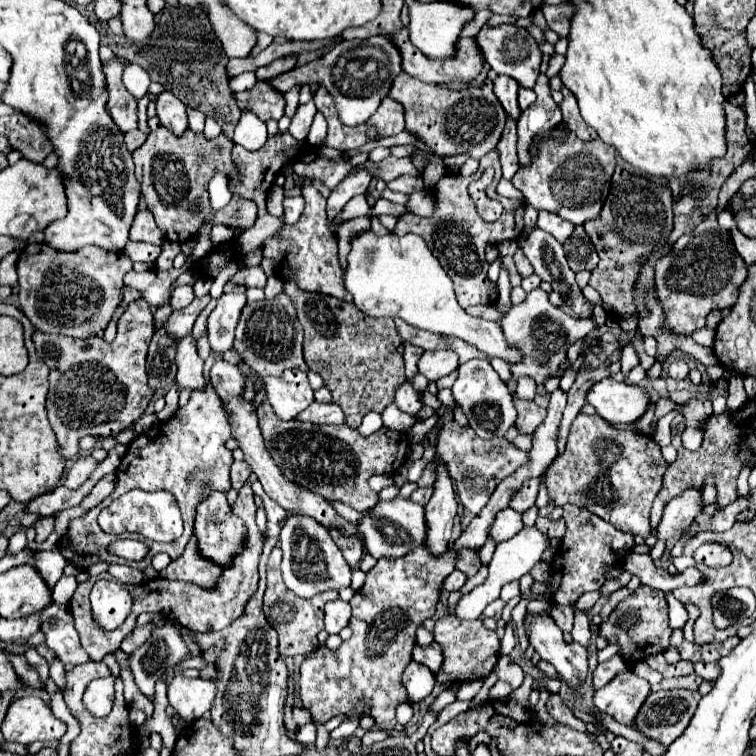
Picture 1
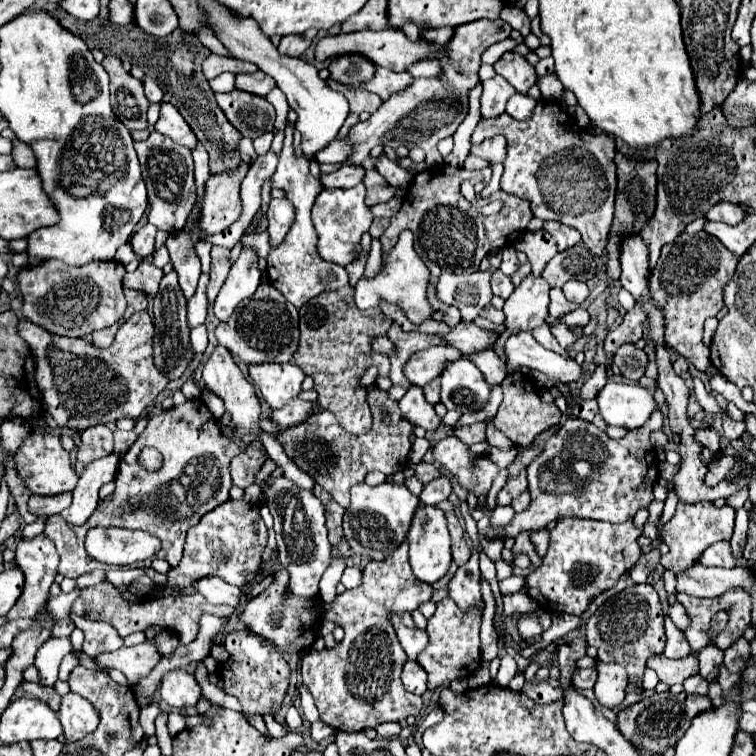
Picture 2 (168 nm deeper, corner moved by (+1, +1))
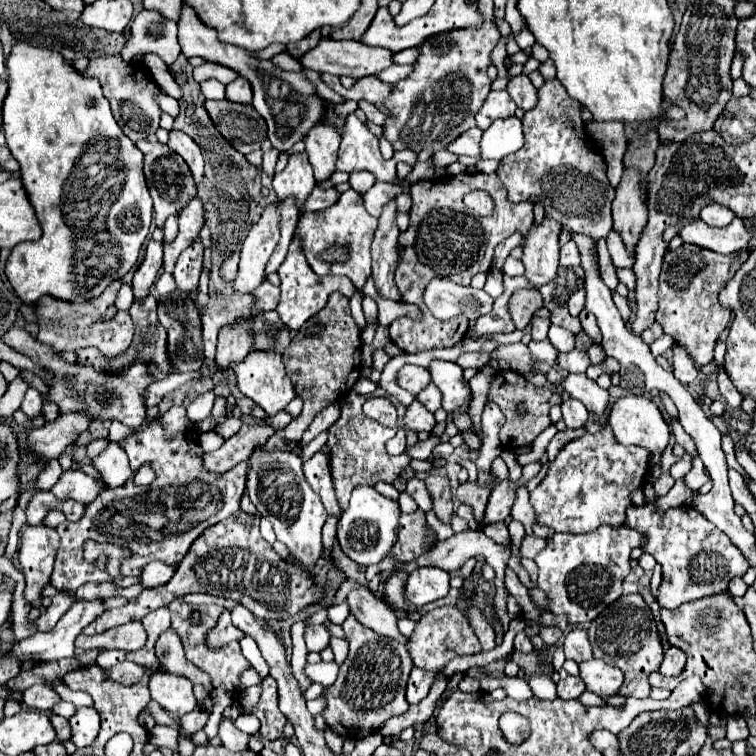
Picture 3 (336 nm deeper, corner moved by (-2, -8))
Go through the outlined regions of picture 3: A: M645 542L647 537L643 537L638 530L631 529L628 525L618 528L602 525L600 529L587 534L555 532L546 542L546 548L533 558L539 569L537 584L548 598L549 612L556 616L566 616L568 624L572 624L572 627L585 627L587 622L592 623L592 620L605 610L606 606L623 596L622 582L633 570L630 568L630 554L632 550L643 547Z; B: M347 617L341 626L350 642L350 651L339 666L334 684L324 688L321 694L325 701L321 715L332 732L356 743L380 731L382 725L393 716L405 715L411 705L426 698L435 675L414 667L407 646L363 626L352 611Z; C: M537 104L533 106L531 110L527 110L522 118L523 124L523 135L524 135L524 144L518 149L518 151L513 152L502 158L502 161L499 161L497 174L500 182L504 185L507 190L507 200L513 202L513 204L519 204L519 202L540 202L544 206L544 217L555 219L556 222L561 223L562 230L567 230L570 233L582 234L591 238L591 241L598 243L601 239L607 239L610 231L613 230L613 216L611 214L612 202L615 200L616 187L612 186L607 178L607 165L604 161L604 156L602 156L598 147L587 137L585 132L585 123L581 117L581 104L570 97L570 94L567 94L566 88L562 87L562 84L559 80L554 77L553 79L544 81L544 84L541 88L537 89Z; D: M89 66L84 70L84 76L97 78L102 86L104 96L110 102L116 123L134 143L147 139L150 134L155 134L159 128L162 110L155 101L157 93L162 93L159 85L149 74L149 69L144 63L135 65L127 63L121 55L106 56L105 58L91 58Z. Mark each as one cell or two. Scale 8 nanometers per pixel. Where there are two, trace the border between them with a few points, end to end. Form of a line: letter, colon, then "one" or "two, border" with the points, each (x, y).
A: one
B: two, border (413, 666), (409, 671), (405, 688), (405, 697), (410, 705)
C: one
D: one

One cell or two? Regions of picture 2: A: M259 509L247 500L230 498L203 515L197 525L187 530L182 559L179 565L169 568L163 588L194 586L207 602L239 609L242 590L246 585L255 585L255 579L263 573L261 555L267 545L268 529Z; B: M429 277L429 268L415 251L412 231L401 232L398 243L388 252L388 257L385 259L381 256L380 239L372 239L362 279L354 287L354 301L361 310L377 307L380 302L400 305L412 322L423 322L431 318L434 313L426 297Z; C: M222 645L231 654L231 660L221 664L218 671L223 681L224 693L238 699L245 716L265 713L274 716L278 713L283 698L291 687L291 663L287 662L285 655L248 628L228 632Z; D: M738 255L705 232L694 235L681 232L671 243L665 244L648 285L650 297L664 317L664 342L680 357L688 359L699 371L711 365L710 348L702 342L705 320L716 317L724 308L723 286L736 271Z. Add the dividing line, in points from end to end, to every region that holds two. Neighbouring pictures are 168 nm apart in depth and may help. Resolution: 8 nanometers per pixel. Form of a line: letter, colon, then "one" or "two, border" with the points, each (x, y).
A: two, border (194, 585), (197, 580), (204, 576), (214, 575), (242, 589)
B: two, border (384, 259), (380, 269), (373, 278), (362, 277)
C: one
D: one

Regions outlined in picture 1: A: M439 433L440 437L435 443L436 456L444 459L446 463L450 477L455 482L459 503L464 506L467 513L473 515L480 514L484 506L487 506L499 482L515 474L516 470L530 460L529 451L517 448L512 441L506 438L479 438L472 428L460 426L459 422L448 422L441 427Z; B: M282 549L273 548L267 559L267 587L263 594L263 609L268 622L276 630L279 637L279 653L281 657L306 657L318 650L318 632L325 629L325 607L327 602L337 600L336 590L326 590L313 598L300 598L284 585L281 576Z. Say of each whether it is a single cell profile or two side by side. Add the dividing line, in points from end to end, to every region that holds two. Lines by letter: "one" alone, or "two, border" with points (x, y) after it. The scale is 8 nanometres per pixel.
A: one
B: one

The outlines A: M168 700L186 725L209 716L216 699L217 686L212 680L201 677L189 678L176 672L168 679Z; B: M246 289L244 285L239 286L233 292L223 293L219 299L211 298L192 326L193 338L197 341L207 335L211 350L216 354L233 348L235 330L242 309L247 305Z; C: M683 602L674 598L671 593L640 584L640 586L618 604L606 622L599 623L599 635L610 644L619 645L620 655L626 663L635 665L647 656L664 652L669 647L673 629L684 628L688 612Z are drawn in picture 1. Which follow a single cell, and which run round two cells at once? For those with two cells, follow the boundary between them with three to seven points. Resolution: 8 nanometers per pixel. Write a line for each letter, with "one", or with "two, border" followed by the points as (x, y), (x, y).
A: one
B: two, border (218, 299), (206, 319), (207, 334)
C: two, border (666, 593), (668, 620), (669, 626), (672, 629)

